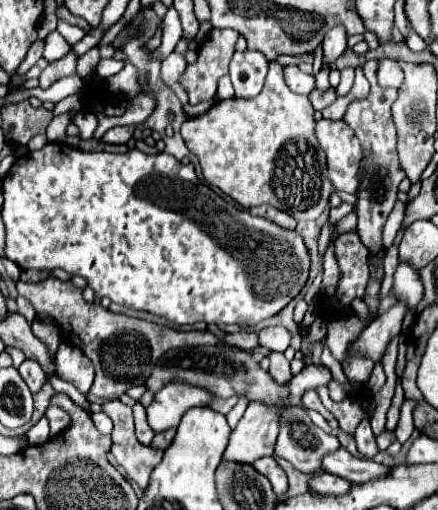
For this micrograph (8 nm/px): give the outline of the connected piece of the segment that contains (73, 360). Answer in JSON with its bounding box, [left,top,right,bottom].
[56,343,94,393]

